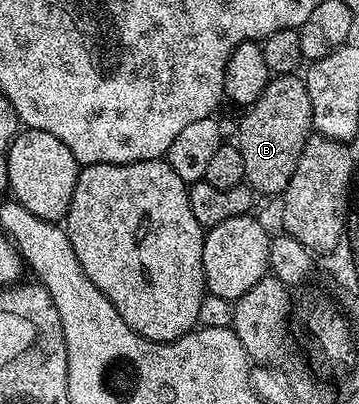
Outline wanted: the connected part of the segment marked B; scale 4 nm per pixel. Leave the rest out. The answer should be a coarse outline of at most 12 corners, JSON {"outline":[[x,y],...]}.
{"outline":[[270,77],[244,111],[245,182],[284,195],[314,133],[304,77]]}

